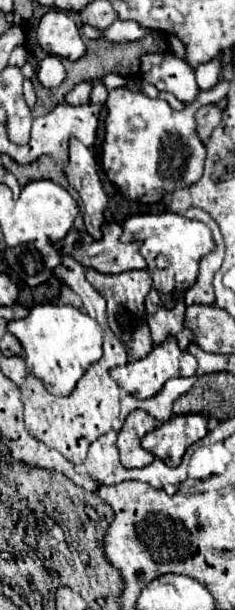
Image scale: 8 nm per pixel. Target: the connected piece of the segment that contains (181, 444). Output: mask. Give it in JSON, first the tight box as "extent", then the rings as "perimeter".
{"extent":[141,415,207,467],"perimeter":[[[173,415],[167,423],[147,433],[141,447],[165,461],[169,467],[177,467],[185,451],[207,435],[207,419],[201,415]]]}

